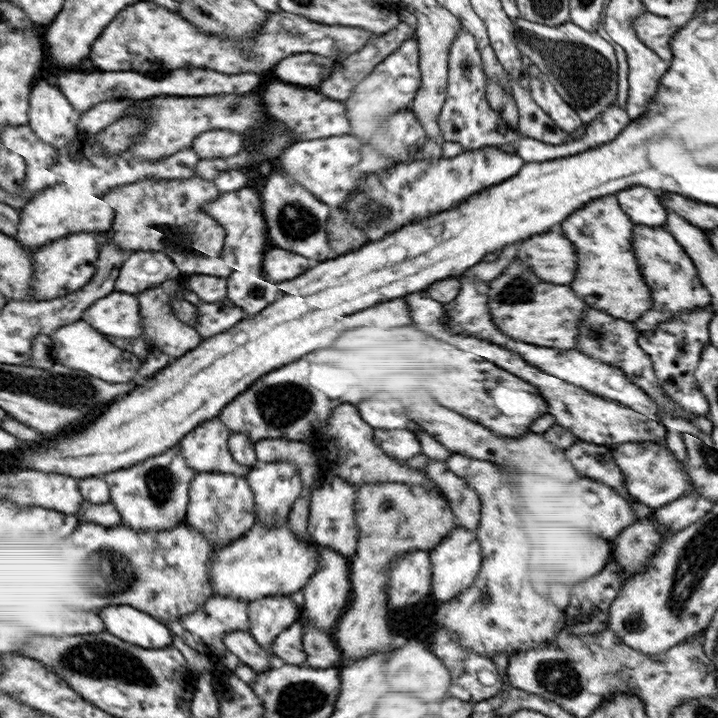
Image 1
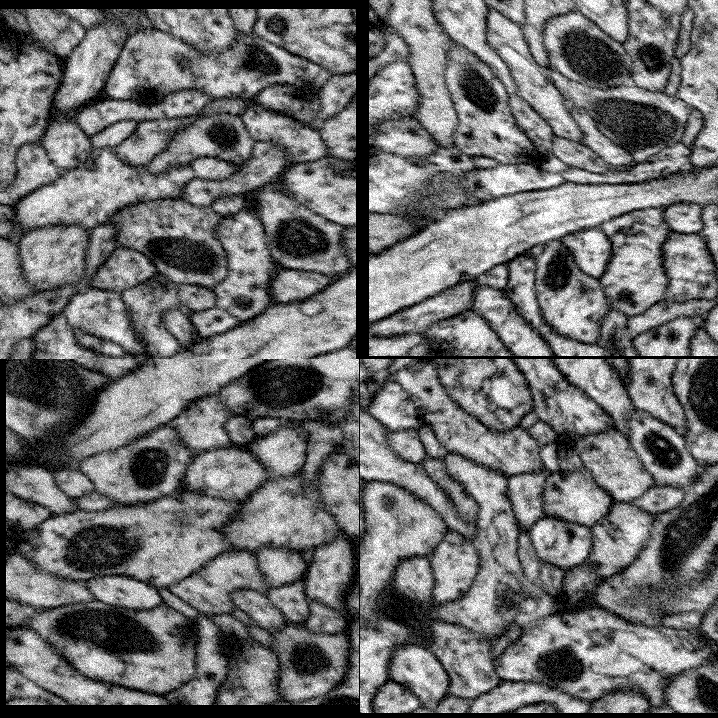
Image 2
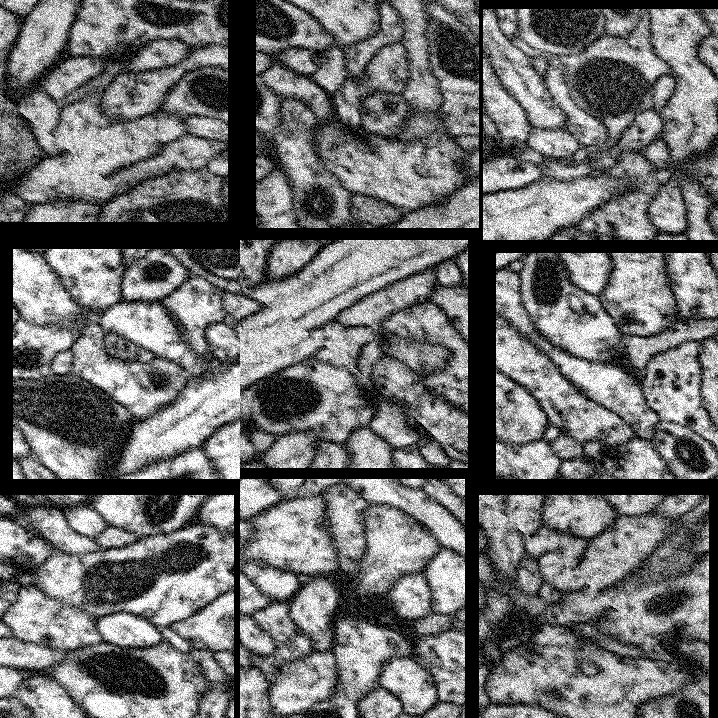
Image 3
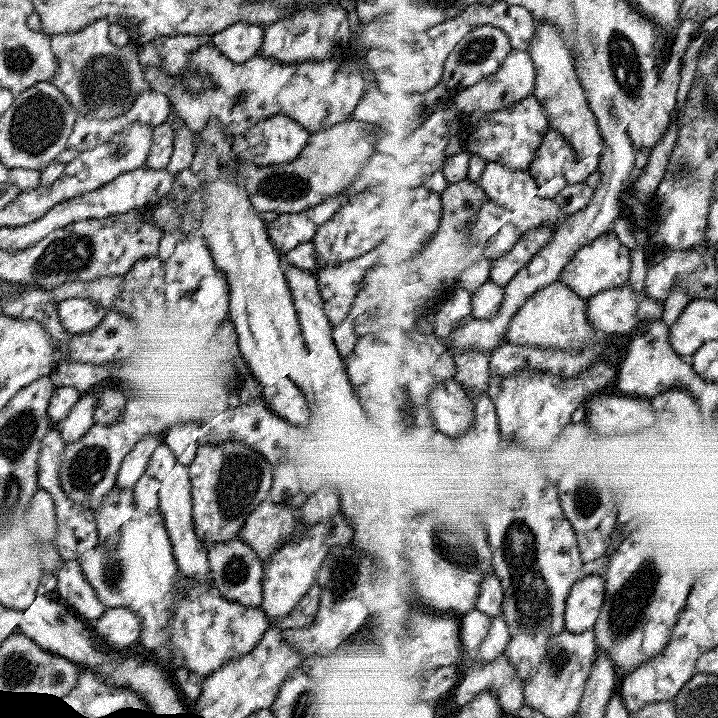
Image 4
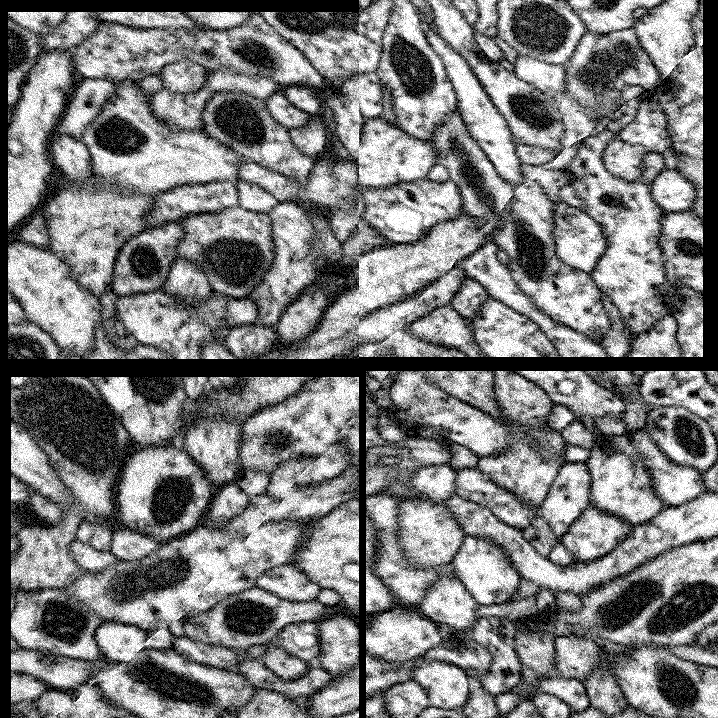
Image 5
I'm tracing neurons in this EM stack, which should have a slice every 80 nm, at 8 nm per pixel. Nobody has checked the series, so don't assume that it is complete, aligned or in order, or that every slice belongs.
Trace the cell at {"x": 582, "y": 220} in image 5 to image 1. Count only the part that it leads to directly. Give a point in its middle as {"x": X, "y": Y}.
{"x": 553, "y": 258}

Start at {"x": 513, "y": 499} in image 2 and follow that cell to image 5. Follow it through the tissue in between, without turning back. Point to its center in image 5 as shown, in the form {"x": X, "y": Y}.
{"x": 570, "y": 494}

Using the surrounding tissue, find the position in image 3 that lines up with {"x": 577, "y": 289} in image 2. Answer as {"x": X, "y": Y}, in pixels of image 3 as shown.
{"x": 570, "y": 309}

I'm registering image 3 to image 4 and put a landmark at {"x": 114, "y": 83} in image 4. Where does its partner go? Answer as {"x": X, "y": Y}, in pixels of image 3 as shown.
{"x": 614, "y": 89}

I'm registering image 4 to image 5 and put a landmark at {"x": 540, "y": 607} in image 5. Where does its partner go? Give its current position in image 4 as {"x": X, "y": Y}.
{"x": 636, "y": 208}

